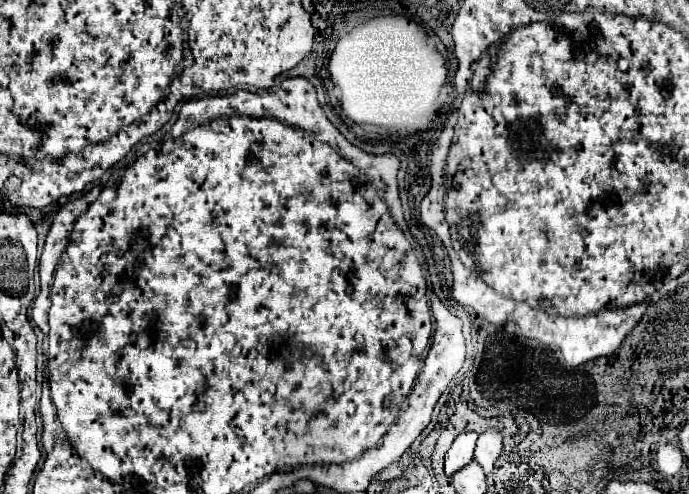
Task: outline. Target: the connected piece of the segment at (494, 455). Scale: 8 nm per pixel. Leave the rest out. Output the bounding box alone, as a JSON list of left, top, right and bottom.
[474,430,502,474]

